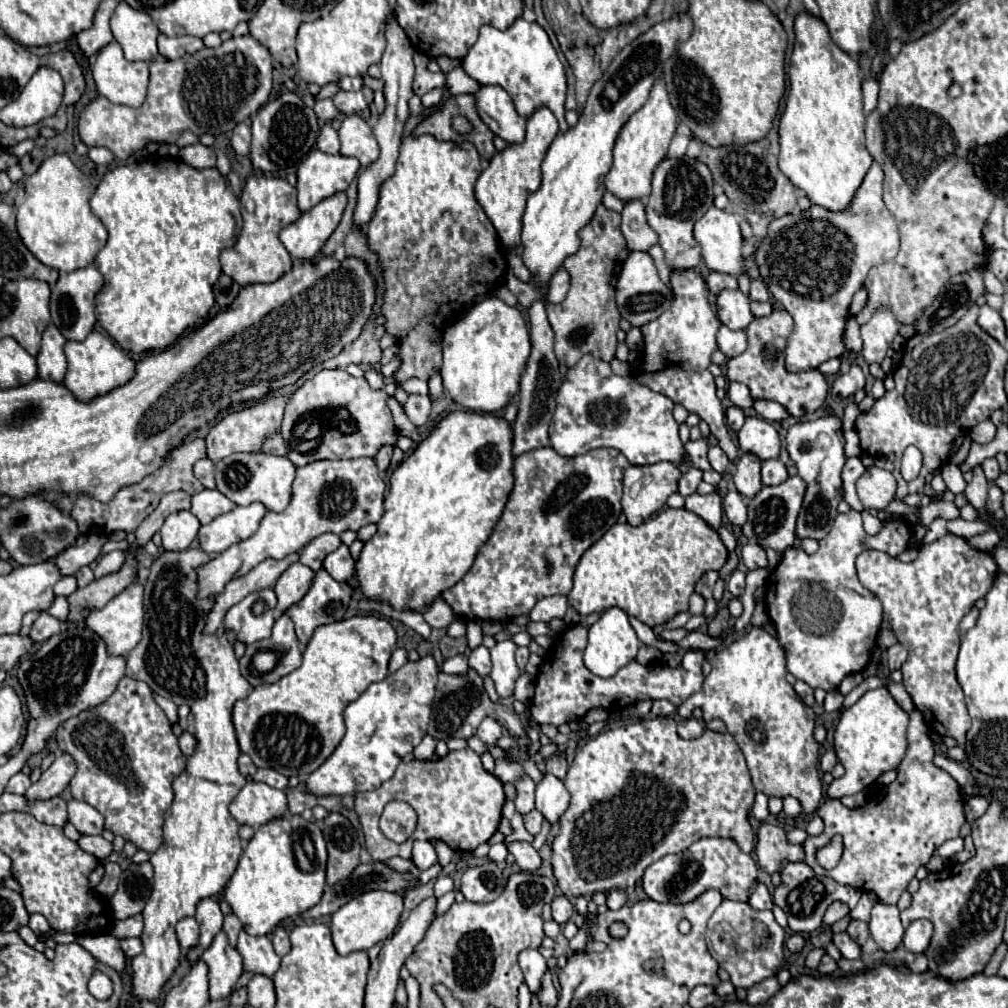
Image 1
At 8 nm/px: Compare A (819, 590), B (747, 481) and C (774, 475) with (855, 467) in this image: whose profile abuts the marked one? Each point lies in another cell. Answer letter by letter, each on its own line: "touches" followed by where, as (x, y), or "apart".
A: touches (856, 510)
B: apart
C: apart

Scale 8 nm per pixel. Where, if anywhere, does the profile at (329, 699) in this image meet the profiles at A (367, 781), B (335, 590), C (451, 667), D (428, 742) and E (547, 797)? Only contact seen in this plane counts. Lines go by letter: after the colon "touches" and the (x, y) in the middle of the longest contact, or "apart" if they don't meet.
A: touches (345, 724)
B: touches (316, 629)
C: apart
D: apart
E: apart

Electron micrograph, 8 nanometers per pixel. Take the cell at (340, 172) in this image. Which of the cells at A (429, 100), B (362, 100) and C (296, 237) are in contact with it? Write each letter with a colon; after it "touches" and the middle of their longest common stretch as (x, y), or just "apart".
A: apart
B: apart
C: touches (322, 200)

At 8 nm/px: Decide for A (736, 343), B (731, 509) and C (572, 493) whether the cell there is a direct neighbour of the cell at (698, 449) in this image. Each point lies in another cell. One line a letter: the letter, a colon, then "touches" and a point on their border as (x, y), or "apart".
A: apart
B: apart
C: apart

